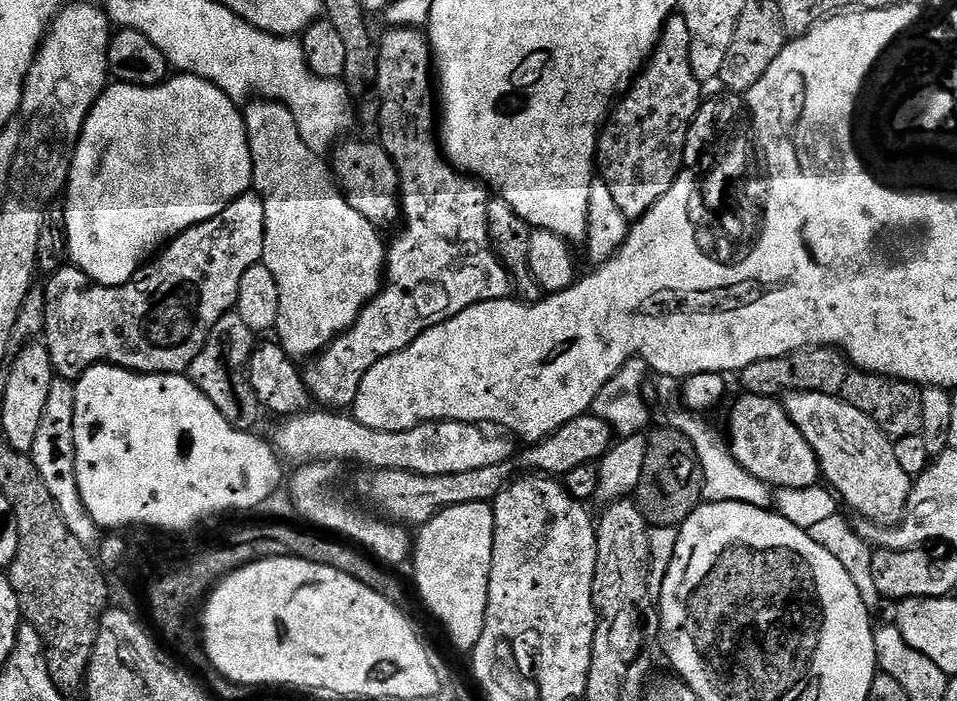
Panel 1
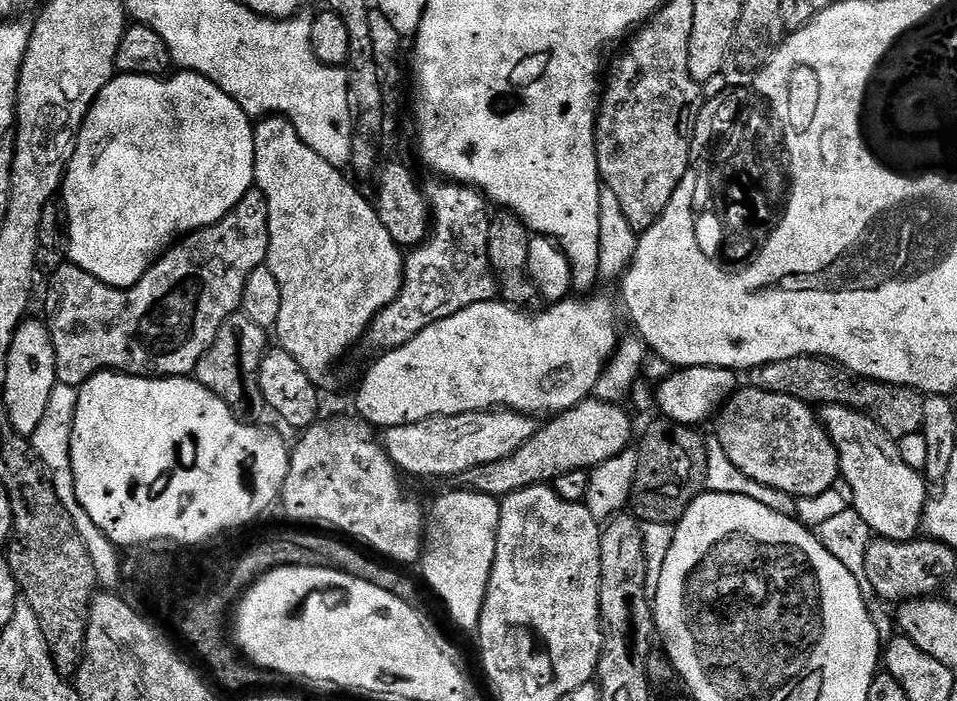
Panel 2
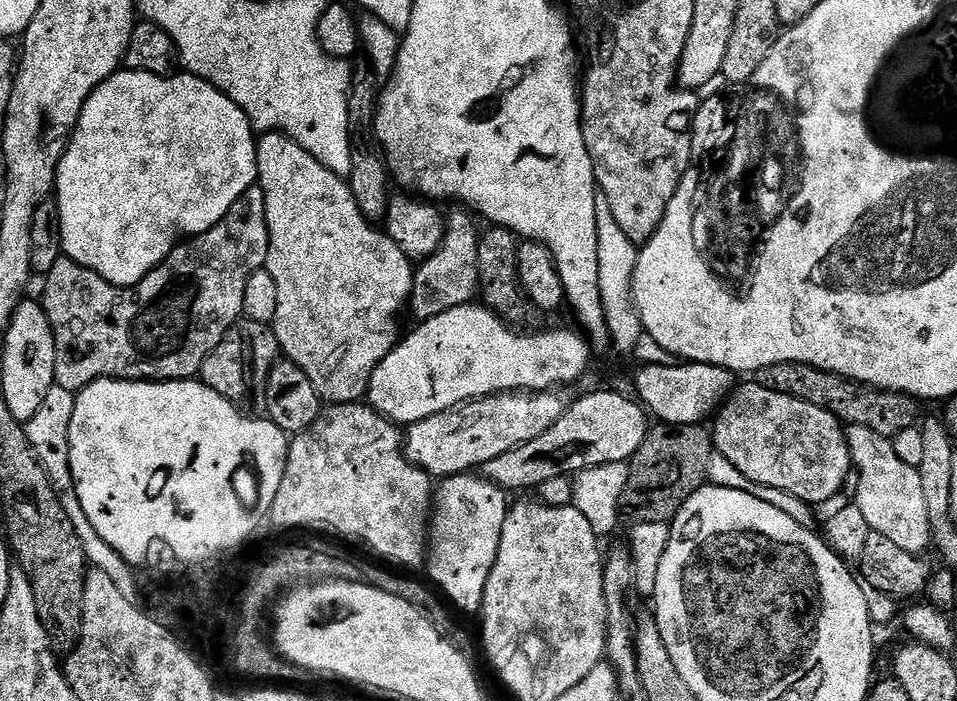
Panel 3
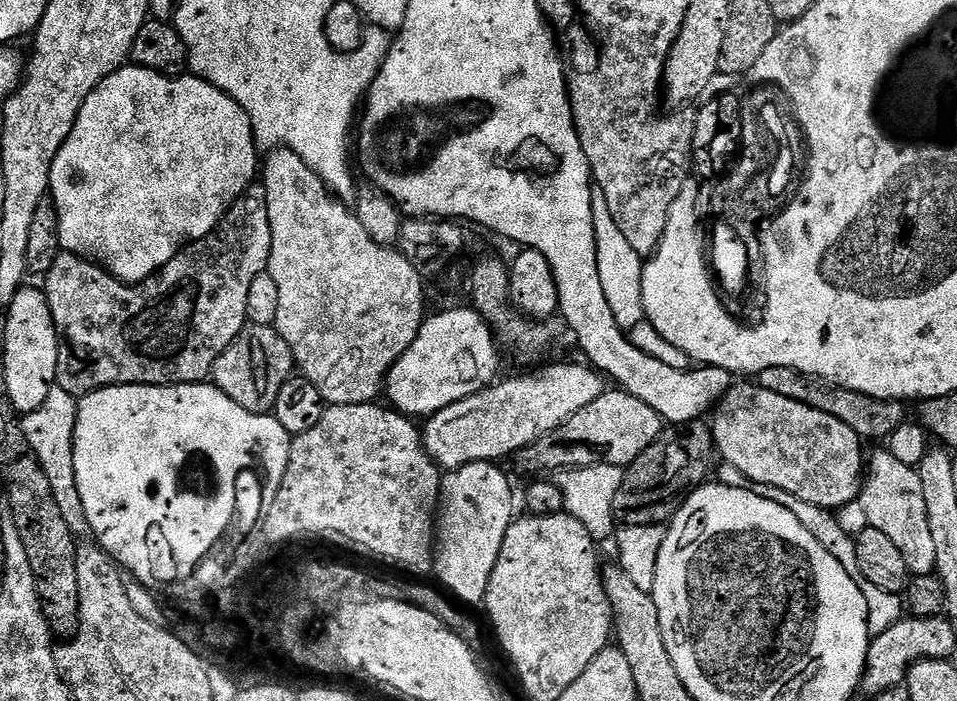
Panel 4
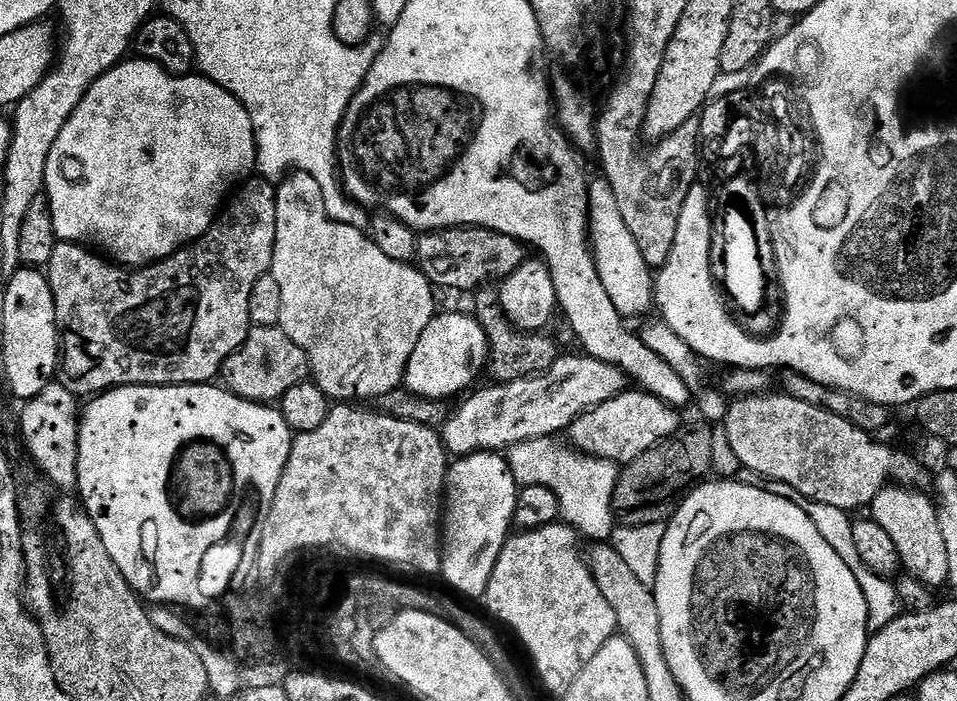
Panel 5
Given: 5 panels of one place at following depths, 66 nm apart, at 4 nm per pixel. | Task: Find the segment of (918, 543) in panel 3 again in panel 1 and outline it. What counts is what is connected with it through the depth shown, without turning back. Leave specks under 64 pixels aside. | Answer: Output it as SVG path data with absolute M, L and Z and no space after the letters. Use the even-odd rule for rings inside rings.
M794 392L783 401L788 417L802 430L802 434L820 460L820 469L825 481L834 489L837 497L849 504L863 519L873 520L875 524L895 526L904 517L908 508L908 495L912 492L913 477L902 470L898 457L894 454L894 443L884 431L862 410L821 392Z

